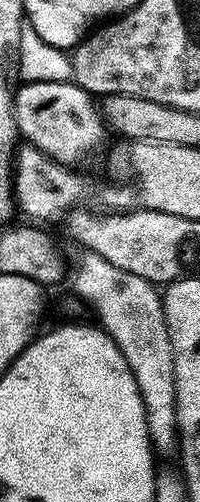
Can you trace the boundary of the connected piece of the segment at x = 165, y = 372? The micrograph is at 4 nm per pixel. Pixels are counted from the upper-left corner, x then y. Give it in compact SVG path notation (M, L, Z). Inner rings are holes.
M85 251L83 255L72 280L75 295L93 306L99 325L120 348L140 388L147 417L177 419L174 342L168 332L161 291L143 277L108 264L94 251Z

